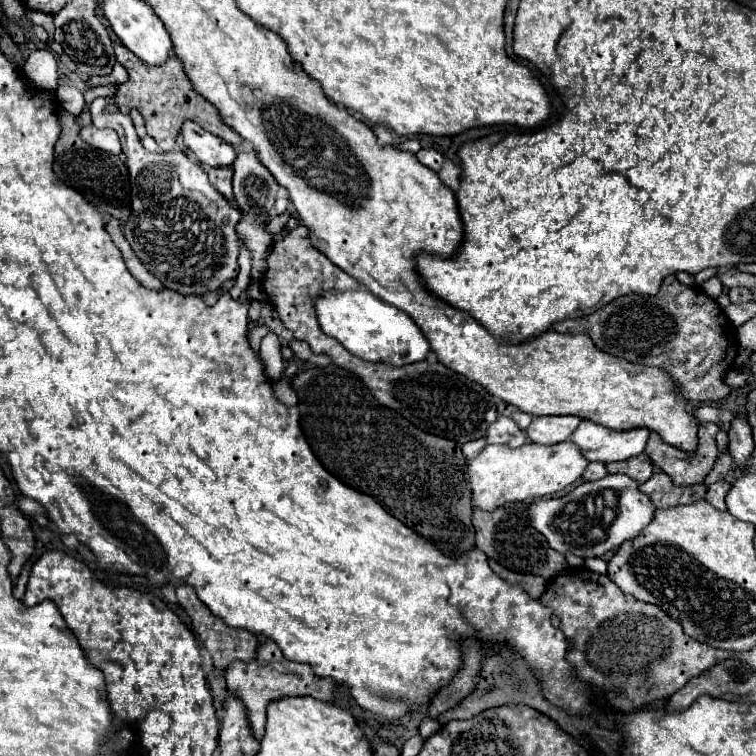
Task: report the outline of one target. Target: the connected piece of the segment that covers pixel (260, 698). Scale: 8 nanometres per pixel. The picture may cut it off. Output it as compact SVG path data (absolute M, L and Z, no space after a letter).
M265 641L259 647L257 659L251 663L243 663L243 669L227 669L225 679L227 679L229 693L233 693L237 699L243 701L245 711L247 711L249 729L257 741L261 741L265 733L269 701L277 701L283 697L313 697L319 701L331 701L333 691L335 691L335 681L317 677L313 669L305 663L291 663L289 659L283 657L281 649L273 641Z

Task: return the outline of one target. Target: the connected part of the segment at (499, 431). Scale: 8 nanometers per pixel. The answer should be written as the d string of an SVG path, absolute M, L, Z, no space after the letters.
M501 415L501 417L497 417L495 423L489 425L487 443L505 443L515 449L515 447L521 447L523 443L527 443L527 433L521 431L515 421Z

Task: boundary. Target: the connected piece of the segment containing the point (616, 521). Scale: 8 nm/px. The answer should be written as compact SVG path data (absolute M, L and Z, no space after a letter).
M607 475L599 481L585 481L563 497L533 501L527 505L527 511L529 511L531 525L547 539L551 549L555 549L561 555L573 553L581 559L589 559L589 557L601 557L607 551L619 547L621 543L635 539L641 533L641 529L651 523L651 519L655 515L655 505L649 501L649 497L645 497L645 493L639 491L639 485L631 477Z

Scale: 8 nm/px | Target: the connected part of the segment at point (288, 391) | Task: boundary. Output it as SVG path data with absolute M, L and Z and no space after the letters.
M285 379L275 381L275 383L273 383L273 393L275 393L275 397L277 397L283 405L297 405L297 395L295 395L295 391L291 389L289 381L285 381Z

